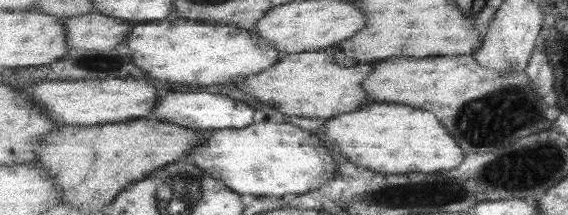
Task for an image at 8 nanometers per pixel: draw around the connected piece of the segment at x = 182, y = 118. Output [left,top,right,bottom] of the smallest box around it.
[148,92,258,132]

